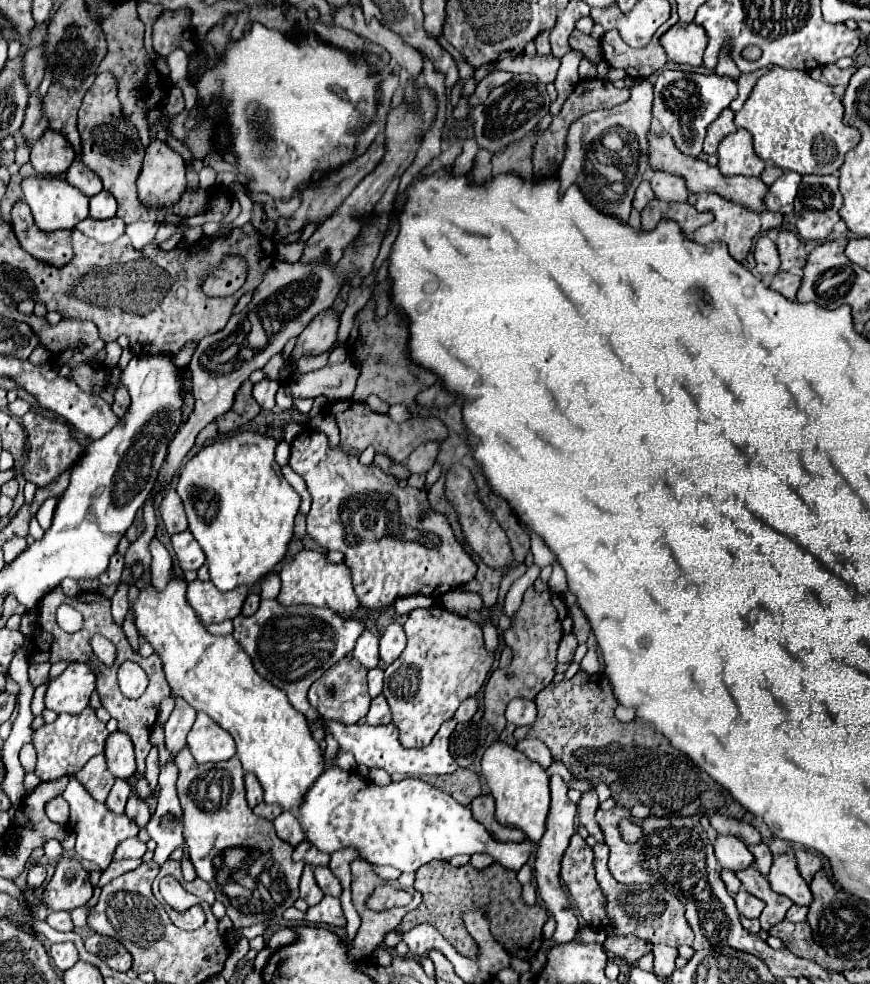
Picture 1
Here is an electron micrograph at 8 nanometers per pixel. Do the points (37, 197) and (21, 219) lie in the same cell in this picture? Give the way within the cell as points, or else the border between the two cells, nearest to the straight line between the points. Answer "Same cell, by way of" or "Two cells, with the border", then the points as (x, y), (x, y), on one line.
Two cells, with the border (23, 200), (26, 201), (27, 206), (30, 208), (36, 227), (39, 227), (42, 231), (54, 232), (57, 230), (71, 230)

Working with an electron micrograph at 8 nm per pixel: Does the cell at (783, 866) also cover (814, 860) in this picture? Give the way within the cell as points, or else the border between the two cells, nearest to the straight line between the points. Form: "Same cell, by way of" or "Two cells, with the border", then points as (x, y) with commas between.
Two cells, with the border (794, 851), (798, 871), (800, 872), (800, 875), (802, 875), (802, 877), (804, 878), (804, 881), (806, 881), (806, 883), (809, 884)

